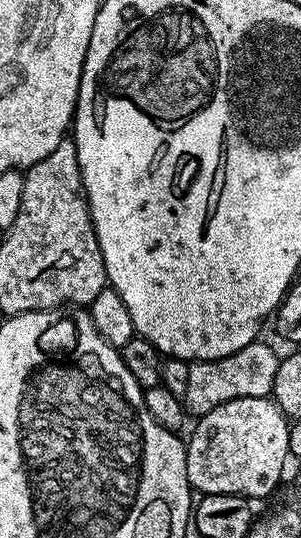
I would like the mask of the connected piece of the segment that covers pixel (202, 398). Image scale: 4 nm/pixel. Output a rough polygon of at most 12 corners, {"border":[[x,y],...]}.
{"border":[[263,339],[190,362],[183,407],[198,419],[271,397],[280,354]]}

